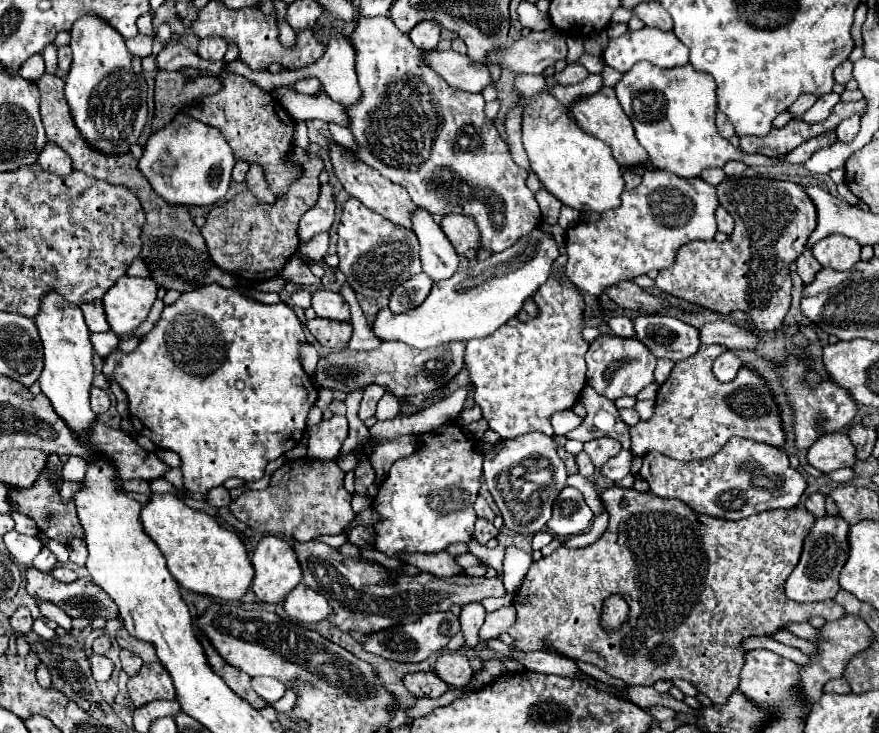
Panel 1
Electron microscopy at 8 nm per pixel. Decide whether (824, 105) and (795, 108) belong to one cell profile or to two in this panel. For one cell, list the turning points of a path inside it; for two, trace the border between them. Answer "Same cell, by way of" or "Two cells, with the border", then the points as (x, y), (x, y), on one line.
Two cells, with the border (799, 119), (799, 116), (802, 116), (805, 112), (807, 112), (807, 110), (810, 110), (815, 105), (815, 102), (818, 100), (818, 97)

